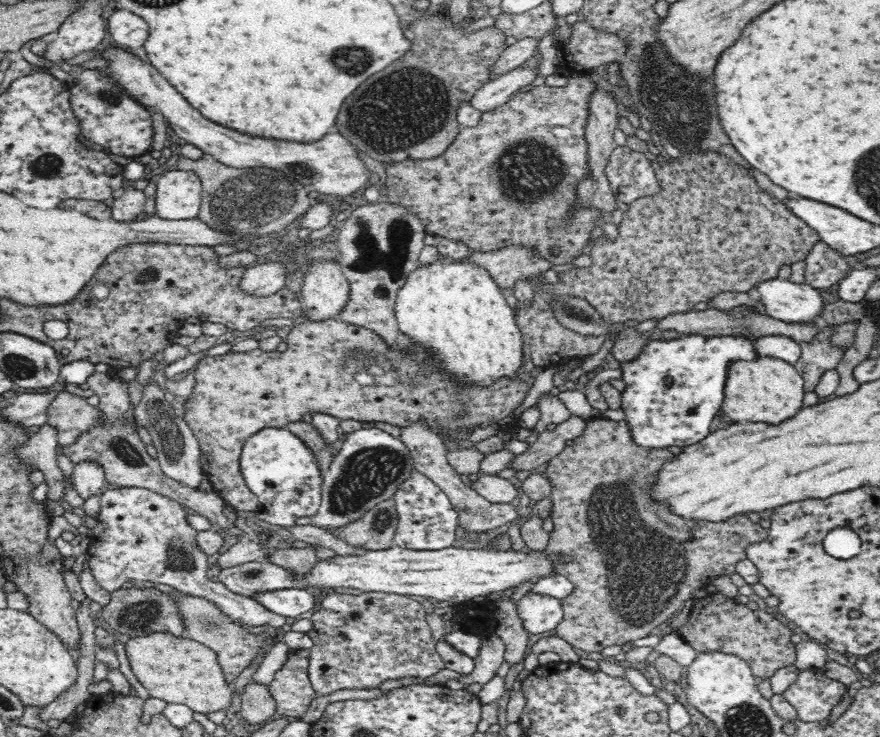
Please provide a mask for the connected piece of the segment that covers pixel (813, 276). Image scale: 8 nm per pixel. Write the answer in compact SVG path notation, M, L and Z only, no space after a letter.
M820 240L805 257L805 283L812 288L828 288L850 276L851 267L845 256Z

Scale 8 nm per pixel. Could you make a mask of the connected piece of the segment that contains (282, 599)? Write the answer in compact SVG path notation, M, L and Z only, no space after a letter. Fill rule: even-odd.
M296 588L258 594L254 599L268 607L268 609L288 618L310 612L316 606L316 596L312 593L312 590Z

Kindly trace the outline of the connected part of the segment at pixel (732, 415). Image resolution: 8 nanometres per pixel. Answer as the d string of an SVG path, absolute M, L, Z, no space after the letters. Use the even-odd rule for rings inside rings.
M758 353L753 359L728 363L721 410L733 422L778 424L800 410L804 393L802 375L793 364L766 353Z

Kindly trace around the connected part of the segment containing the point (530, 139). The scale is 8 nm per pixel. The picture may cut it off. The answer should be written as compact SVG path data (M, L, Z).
M570 76L567 84L562 87L549 87L540 85L530 88L527 92L518 92L506 102L506 104L495 108L490 112L484 112L479 116L479 121L471 127L460 128L454 140L448 145L448 148L434 158L427 159L406 159L400 162L383 163L385 172L385 186L388 193L387 201L395 204L406 206L413 214L416 214L423 223L428 234L436 234L443 238L458 239L470 245L475 252L486 253L497 250L510 245L532 245L537 250L538 255L548 260L554 265L563 265L570 263L575 257L582 255L590 236L595 235L598 229L595 225L595 219L600 217L600 211L584 210L574 212L575 220L572 222L568 219L569 208L571 204L576 202L576 185L578 179L581 179L587 173L587 142L585 139L585 125L587 124L590 98L596 92L598 84L590 77L580 78L578 76Z

